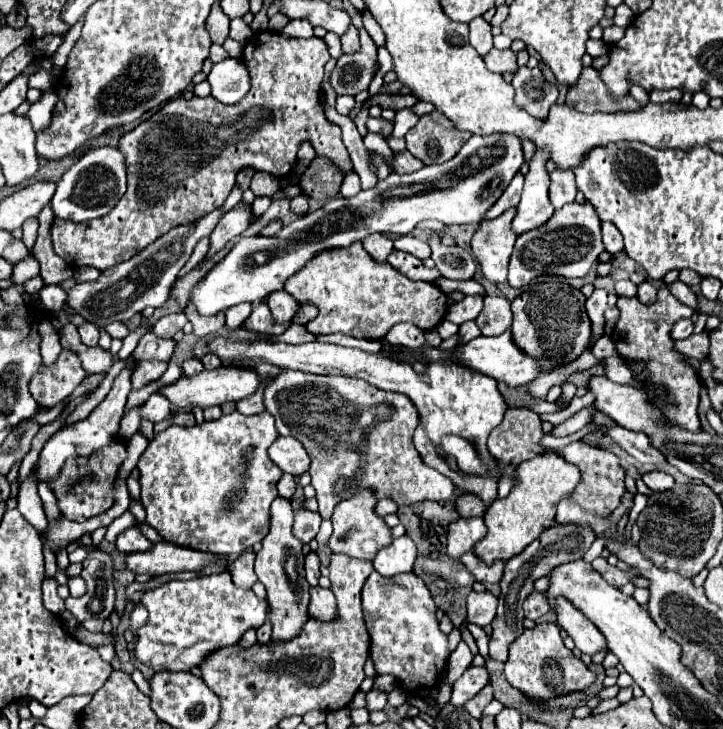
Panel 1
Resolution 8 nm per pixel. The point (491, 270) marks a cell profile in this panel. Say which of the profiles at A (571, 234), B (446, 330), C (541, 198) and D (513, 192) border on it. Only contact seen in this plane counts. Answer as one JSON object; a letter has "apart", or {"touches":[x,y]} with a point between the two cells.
{"A":{"touches":[509,257]},"B":"apart","C":{"touches":[512,221]},"D":{"touches":[499,214]}}

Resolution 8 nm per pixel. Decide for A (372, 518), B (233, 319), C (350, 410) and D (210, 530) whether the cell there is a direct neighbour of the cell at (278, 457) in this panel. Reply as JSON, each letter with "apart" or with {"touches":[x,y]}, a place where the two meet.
{"A":"apart","B":"apart","C":{"touches":[301,445]},"D":{"touches":[271,458]}}

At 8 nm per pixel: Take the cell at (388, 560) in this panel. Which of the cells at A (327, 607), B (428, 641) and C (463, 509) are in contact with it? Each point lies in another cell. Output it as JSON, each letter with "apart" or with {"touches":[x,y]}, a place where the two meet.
{"A":"apart","B":{"touches":[392,576]},"C":"apart"}

